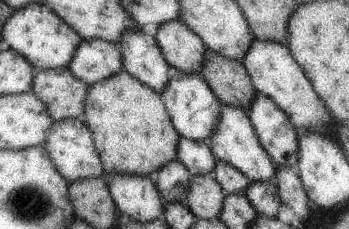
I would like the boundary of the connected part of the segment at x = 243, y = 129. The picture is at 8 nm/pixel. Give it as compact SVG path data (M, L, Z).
M221 103L220 121L216 123L216 131L212 131L210 139L206 139L206 143L208 147L211 147L217 161L224 161L224 163L234 165L251 182L274 182L273 178L276 175L277 166L272 163L268 153L262 147L254 127L252 127L248 112L244 108Z

